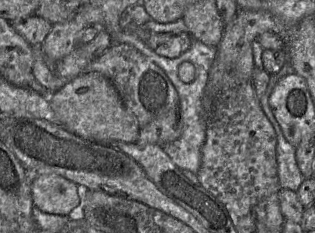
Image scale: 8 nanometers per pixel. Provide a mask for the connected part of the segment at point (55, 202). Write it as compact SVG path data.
M56 174L32 175L33 204L49 214L65 216L81 205L82 188Z

